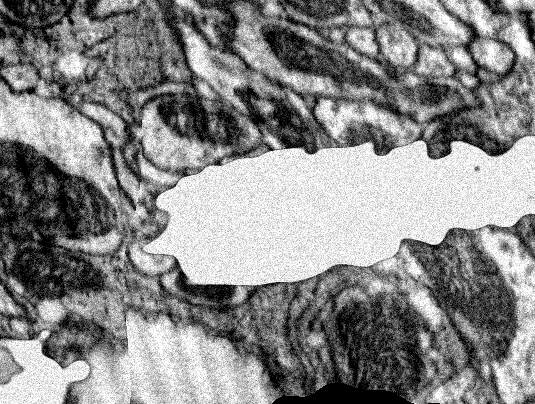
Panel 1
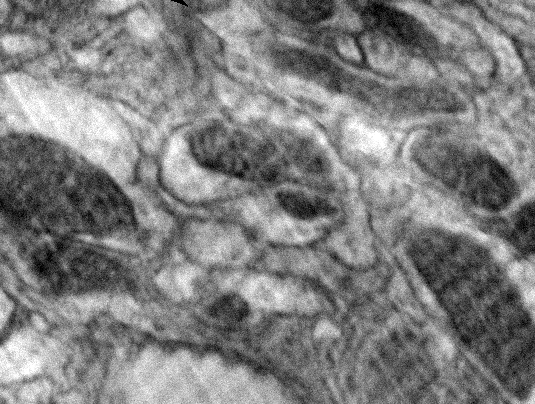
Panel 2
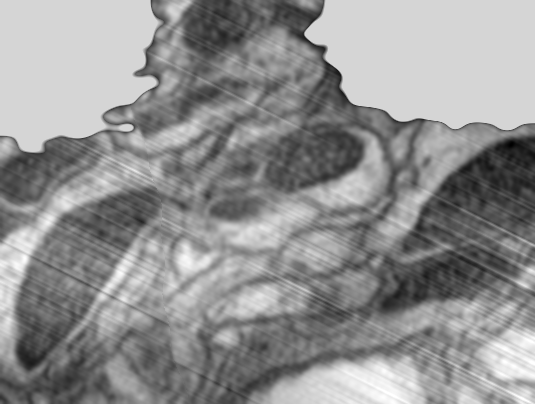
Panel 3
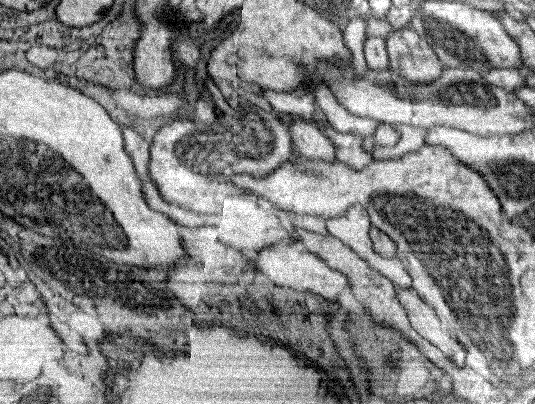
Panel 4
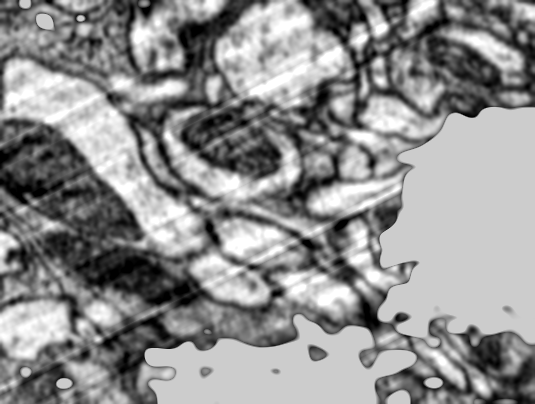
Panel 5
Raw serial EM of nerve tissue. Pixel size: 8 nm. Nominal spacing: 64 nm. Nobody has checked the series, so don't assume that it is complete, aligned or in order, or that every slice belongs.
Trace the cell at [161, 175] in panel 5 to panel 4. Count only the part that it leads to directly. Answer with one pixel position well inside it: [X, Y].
[139, 150]

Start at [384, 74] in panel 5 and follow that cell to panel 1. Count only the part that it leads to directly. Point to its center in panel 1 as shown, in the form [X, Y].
[362, 39]

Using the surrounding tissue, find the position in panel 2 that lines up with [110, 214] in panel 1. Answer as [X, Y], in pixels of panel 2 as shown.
[128, 210]

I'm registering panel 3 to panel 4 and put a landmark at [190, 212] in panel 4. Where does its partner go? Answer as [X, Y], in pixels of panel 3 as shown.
[342, 214]

